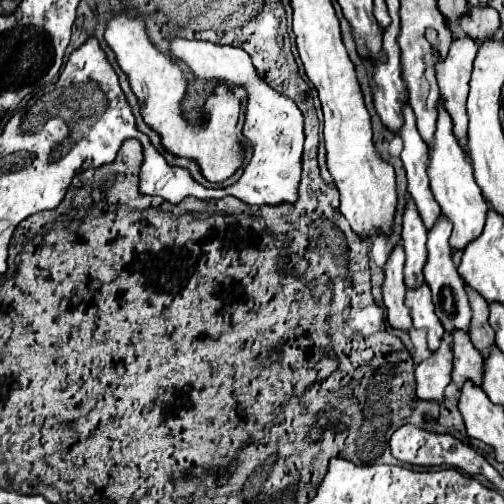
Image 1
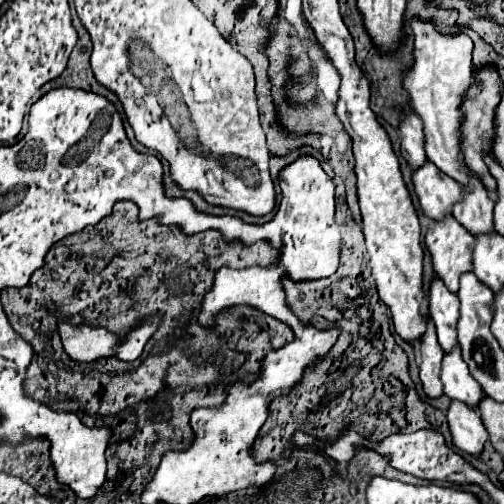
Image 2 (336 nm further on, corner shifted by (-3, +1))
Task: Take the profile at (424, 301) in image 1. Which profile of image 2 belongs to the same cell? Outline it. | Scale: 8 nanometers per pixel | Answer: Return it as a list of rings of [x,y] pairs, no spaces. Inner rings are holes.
[[[460,349],[444,355],[440,379],[444,383],[444,393],[452,401],[462,401],[468,407],[476,409],[484,399],[484,391],[478,387],[476,379],[470,375],[464,359],[460,357]]]

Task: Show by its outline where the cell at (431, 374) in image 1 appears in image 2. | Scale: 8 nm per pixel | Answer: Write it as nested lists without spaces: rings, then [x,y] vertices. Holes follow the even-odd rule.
[[[452,401],[446,417],[450,423],[454,445],[468,455],[480,457],[484,451],[484,443],[488,441],[488,431],[478,411],[472,411],[468,405],[460,401]]]

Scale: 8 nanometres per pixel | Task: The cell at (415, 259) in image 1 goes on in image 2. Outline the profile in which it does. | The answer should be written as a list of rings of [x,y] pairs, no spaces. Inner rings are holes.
[[[434,279],[430,285],[430,315],[442,349],[450,351],[450,347],[458,347],[458,297],[440,279]]]

